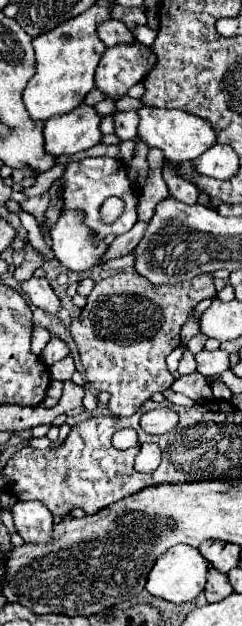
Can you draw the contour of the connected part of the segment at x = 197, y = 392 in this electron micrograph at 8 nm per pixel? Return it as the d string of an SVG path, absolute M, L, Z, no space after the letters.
M193 372L193 374L187 374L187 376L177 378L177 380L169 386L169 390L181 392L181 394L189 396L189 398L195 400L195 402L203 402L203 400L213 398L211 386L207 384L207 380L205 380L199 372Z

